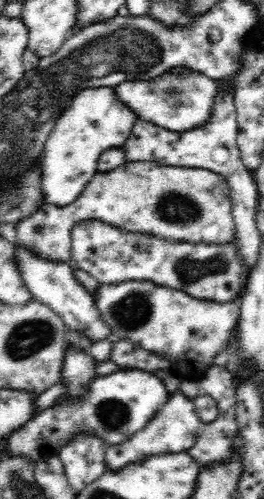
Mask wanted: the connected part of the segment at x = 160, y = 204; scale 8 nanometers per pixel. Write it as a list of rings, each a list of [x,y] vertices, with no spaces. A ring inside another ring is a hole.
[[[126,160],[110,171],[95,172],[85,185],[83,192],[71,204],[59,206],[43,200],[31,216],[18,222],[16,245],[23,247],[27,253],[43,261],[68,264],[72,258],[72,250],[68,246],[71,230],[75,222],[81,220],[99,220],[124,232],[179,243],[223,246],[235,244],[237,237],[235,220],[232,216],[230,188],[227,179],[223,176],[203,168],[185,168],[160,165],[153,161]]]

